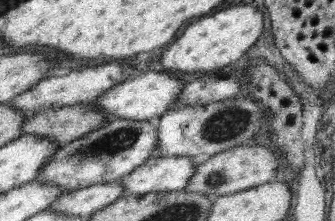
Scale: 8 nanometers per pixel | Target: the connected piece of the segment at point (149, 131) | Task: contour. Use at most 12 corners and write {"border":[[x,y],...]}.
{"border":[[111,120],[62,144],[35,181],[66,192],[154,157],[156,125]]}

